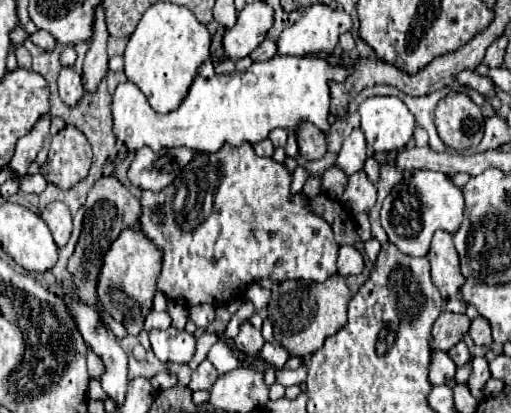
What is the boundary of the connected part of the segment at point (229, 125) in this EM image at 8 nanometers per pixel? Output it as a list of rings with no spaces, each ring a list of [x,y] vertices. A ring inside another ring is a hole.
[[[313,54],[313,56],[273,56],[265,62],[253,62],[247,72],[227,72],[227,74],[215,74],[213,78],[197,76],[195,82],[189,88],[189,96],[183,100],[183,104],[171,112],[171,114],[159,114],[155,112],[143,92],[133,84],[125,82],[119,84],[113,94],[113,132],[117,140],[121,140],[129,150],[139,150],[141,146],[149,146],[153,152],[159,152],[163,148],[191,148],[197,152],[217,152],[225,142],[231,146],[239,146],[243,142],[257,144],[269,136],[273,128],[283,130],[299,130],[303,122],[311,122],[319,130],[329,130],[329,82],[343,82],[353,72],[351,66],[345,62],[331,64],[325,56]]]

